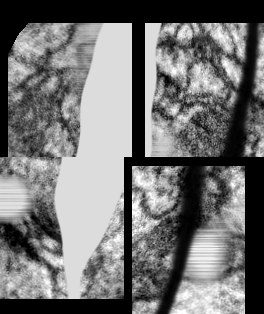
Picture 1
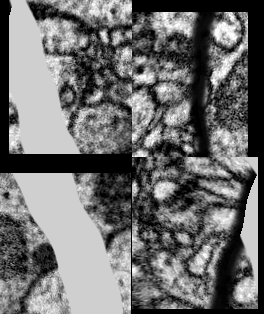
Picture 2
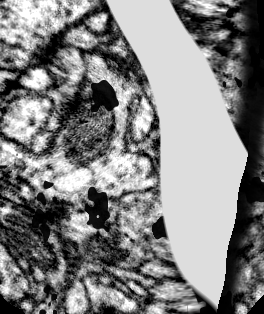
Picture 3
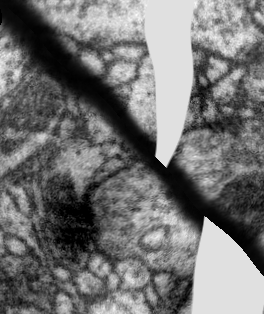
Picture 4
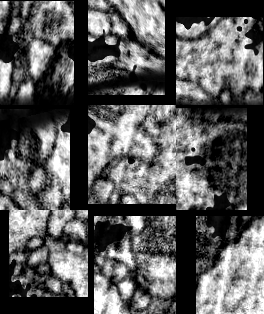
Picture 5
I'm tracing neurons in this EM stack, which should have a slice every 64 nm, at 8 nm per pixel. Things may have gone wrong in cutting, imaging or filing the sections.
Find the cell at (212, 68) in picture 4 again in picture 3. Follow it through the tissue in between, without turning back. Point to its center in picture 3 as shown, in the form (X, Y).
(100, 22)

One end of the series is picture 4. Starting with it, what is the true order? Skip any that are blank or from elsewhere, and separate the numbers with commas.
4, 3, 1, 2, 5

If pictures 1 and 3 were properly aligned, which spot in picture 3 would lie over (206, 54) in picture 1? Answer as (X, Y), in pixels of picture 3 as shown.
(3, 108)

